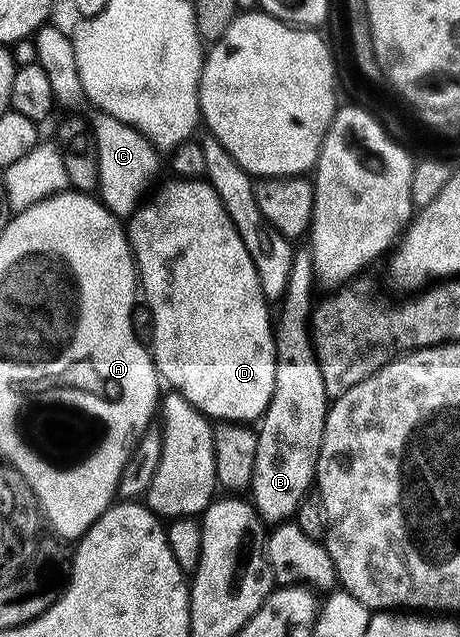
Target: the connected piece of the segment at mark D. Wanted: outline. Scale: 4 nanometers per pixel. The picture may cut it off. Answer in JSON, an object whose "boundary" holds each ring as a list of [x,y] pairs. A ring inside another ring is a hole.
{"boundary":[[[171,179],[171,182],[156,195],[152,201],[144,200],[131,214],[125,225],[127,242],[131,245],[131,256],[135,259],[137,281],[141,286],[141,297],[147,300],[147,309],[151,312],[151,341],[149,349],[153,354],[155,368],[164,382],[171,384],[174,392],[180,393],[195,409],[202,411],[209,419],[222,423],[237,421],[240,423],[255,423],[262,418],[269,407],[269,399],[275,386],[275,334],[273,332],[273,317],[267,314],[268,298],[263,296],[263,288],[257,275],[257,267],[217,191],[206,179]]]}

